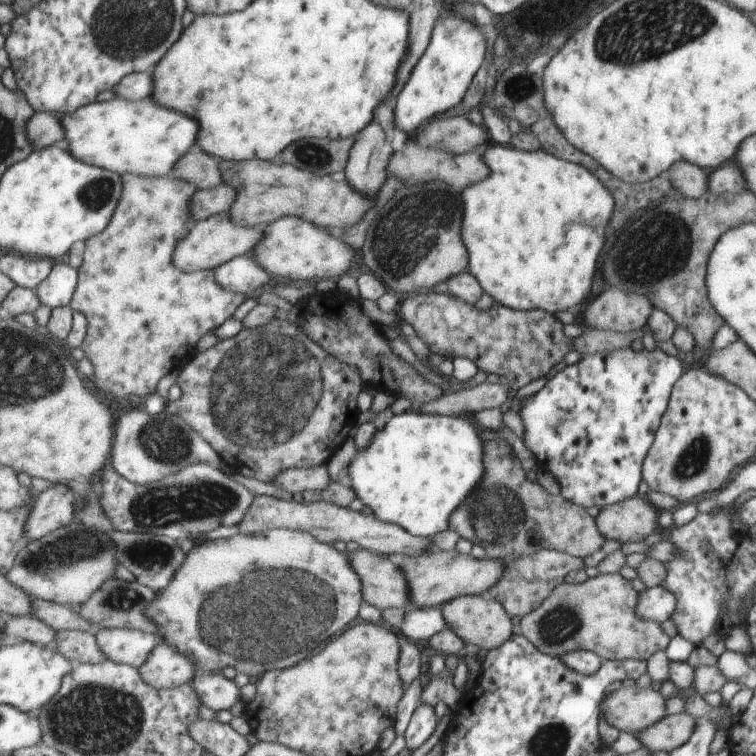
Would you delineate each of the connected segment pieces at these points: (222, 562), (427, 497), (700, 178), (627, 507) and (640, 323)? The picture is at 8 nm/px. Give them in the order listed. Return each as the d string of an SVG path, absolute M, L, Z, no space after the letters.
M285 528L270 529L258 534L240 533L240 536L233 535L232 538L226 538L226 540L212 540L212 542L207 542L194 548L194 550L190 550L186 554L184 562L180 564L180 568L174 572L168 586L156 591L156 598L148 606L146 616L154 624L160 626L160 630L162 630L159 637L160 642L174 646L182 656L192 660L196 666L196 673L216 674L224 668L232 667L237 671L237 674L245 673L253 681L258 680L263 674L269 673L270 670L290 668L290 666L294 666L294 662L302 662L302 658L306 658L306 654L314 654L314 650L318 650L318 646L326 646L326 642L330 638L334 639L340 630L344 630L358 616L360 602L363 600L362 594L362 580L354 572L354 568L350 566L347 551L340 552L334 548L334 545L322 544L308 532L296 532L296 530Z
M416 410L404 411L400 414L392 416L388 420L388 424L382 428L382 430L376 430L374 432L374 438L370 442L370 446L362 452L357 452L354 459L346 466L348 470L348 476L351 481L352 490L364 506L372 509L372 514L380 520L380 522L386 522L386 524L398 524L402 526L406 532L410 532L412 536L418 536L418 538L426 538L446 530L448 527L448 518L450 514L476 490L476 486L482 482L482 474L484 474L484 446L482 446L482 438L478 434L478 428L476 421L466 420L466 418L458 418L458 416L444 416L440 414L426 414L426 412L419 412Z
M676 162L669 168L668 175L672 188L682 195L682 198L697 199L708 193L708 171L688 162Z
M639 494L622 502L604 506L594 518L605 539L617 542L640 542L660 530L654 505Z
M608 288L587 305L582 322L596 330L635 334L647 324L654 309L646 296Z

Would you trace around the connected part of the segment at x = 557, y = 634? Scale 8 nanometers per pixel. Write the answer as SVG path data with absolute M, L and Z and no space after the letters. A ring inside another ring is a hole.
M620 573L602 574L582 584L556 586L542 604L520 620L522 636L548 656L562 658L578 649L595 652L603 660L647 661L655 652L665 651L670 639L659 622L638 618L636 602L640 593Z

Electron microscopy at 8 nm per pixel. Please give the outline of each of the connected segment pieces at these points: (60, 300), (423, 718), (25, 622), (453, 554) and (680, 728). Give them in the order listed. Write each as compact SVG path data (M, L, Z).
M66 259L57 261L52 267L47 279L44 279L36 288L36 296L40 304L48 308L70 306L73 294L77 290L80 275L77 268L69 266Z
M419 703L405 731L406 748L414 751L422 746L434 732L437 721L438 718L434 715L434 707Z
M36 616L10 617L10 622L4 626L4 635L10 641L26 641L51 646L57 630L50 628L46 622L38 620Z
M456 551L430 552L422 556L404 556L398 561L400 570L406 576L410 590L410 605L414 608L432 608L445 604L454 598L466 595L482 595L492 588L506 572L505 560L476 560L471 555Z
M682 711L679 714L665 716L660 722L634 733L634 736L641 742L642 748L647 751L669 753L682 746L692 736L694 728L696 728L696 717Z

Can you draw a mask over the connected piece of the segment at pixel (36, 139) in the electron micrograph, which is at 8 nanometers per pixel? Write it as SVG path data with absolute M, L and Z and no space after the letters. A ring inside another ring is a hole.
M37 111L26 122L26 138L34 151L50 147L54 142L64 140L66 132L62 128L60 116L51 112Z

